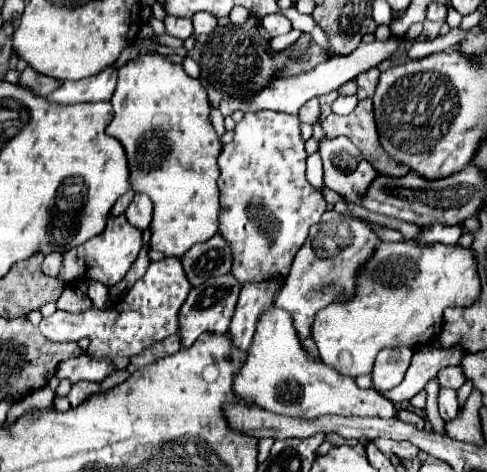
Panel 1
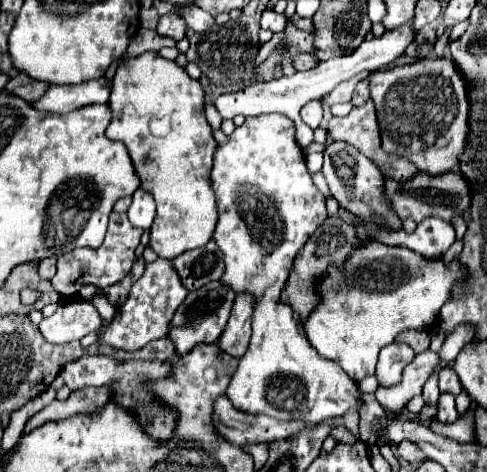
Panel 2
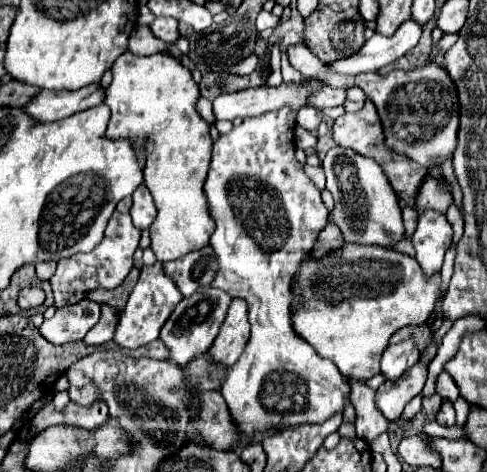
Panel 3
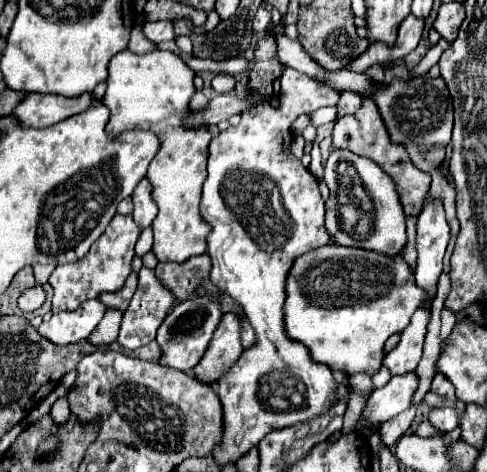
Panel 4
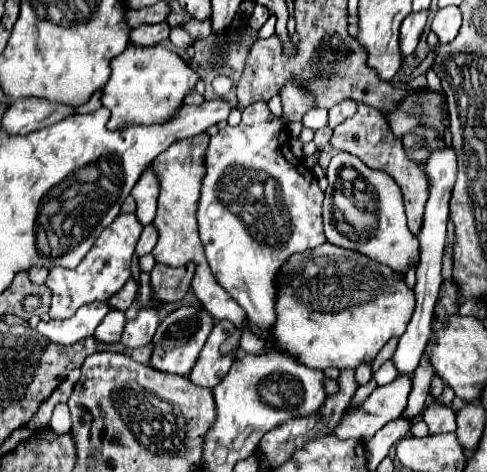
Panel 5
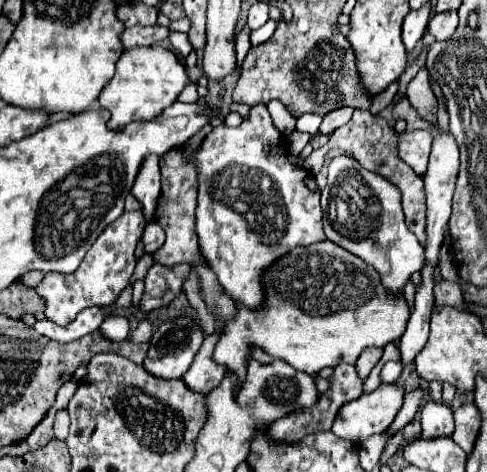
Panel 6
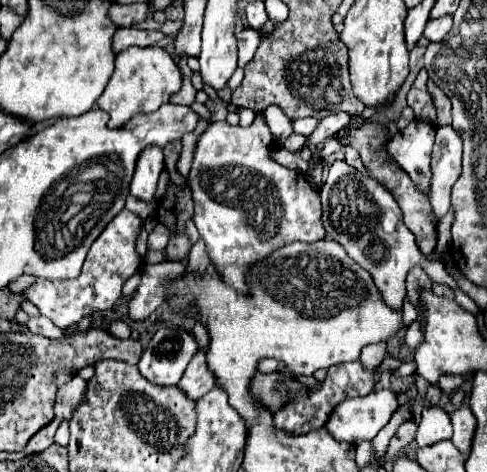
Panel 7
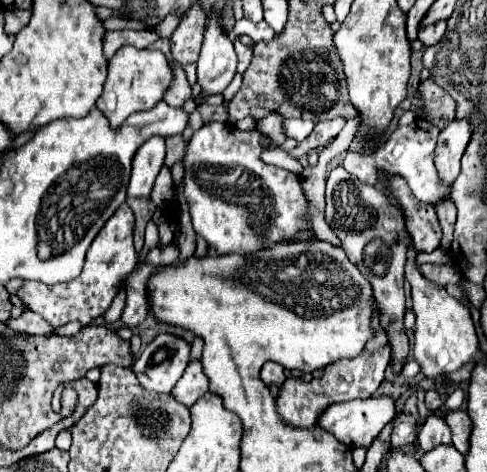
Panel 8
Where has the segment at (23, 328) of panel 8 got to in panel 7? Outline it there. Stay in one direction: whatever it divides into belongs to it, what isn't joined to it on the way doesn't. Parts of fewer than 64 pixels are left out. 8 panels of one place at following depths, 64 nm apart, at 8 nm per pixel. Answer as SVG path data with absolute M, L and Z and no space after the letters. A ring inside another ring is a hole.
M40 316L40 318L30 318L28 328L30 328L34 334L46 336L46 338L54 338L54 340L68 336L68 334L66 334L66 330L56 328L56 326L54 326L54 324L52 324L48 318L44 318L44 316Z

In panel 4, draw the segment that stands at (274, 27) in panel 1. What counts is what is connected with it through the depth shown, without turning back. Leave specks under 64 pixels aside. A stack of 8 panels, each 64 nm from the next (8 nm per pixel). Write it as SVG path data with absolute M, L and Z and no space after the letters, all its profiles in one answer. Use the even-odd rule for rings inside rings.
M258 8L256 16L254 16L254 30L256 30L256 32L264 32L264 30L268 28L268 24L270 24L270 22L272 22L270 12L268 12L268 10L264 10L264 8Z

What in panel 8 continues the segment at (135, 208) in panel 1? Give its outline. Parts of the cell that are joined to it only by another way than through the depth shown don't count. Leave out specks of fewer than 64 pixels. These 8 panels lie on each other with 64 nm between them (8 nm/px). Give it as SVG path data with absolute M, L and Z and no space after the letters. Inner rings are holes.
M150 138L146 140L132 162L132 178L128 184L128 196L148 198L154 188L154 180L164 166L164 140Z

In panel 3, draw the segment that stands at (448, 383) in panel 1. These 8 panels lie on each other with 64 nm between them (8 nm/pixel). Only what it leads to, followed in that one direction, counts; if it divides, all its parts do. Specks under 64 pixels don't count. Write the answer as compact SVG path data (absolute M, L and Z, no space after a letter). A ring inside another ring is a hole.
M442 372L442 374L438 376L436 392L438 392L442 398L448 398L448 400L452 400L452 402L460 396L460 390L456 388L456 382L454 382L446 372Z

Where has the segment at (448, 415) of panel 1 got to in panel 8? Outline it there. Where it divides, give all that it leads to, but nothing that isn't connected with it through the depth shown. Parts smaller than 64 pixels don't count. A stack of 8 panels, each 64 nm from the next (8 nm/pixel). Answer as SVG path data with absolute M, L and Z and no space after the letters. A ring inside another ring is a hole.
M430 414L422 428L420 428L420 434L418 434L418 444L422 450L432 450L436 448L436 444L450 444L450 428L446 424L446 420L442 416L436 416L436 414Z

